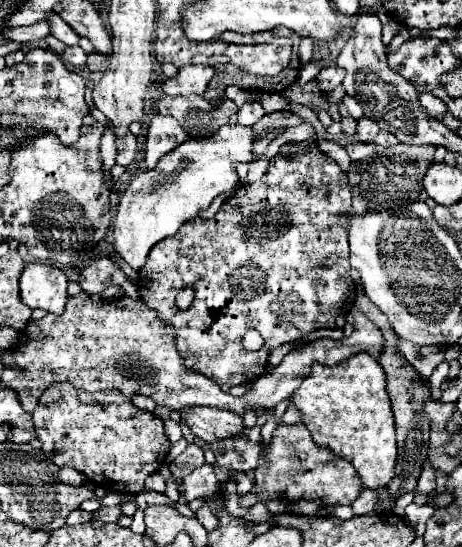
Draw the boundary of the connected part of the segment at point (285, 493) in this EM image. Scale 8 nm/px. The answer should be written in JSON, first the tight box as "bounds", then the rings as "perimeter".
{"bounds":[240,424,364,506],"perimeter":[[[278,424],[270,448],[264,448],[260,456],[256,468],[256,486],[250,494],[240,498],[240,506],[252,506],[256,502],[266,502],[268,498],[304,498],[322,502],[330,488],[344,488],[344,504],[352,504],[364,490],[354,466],[348,460],[334,456],[328,448],[318,446],[304,424]]]}

